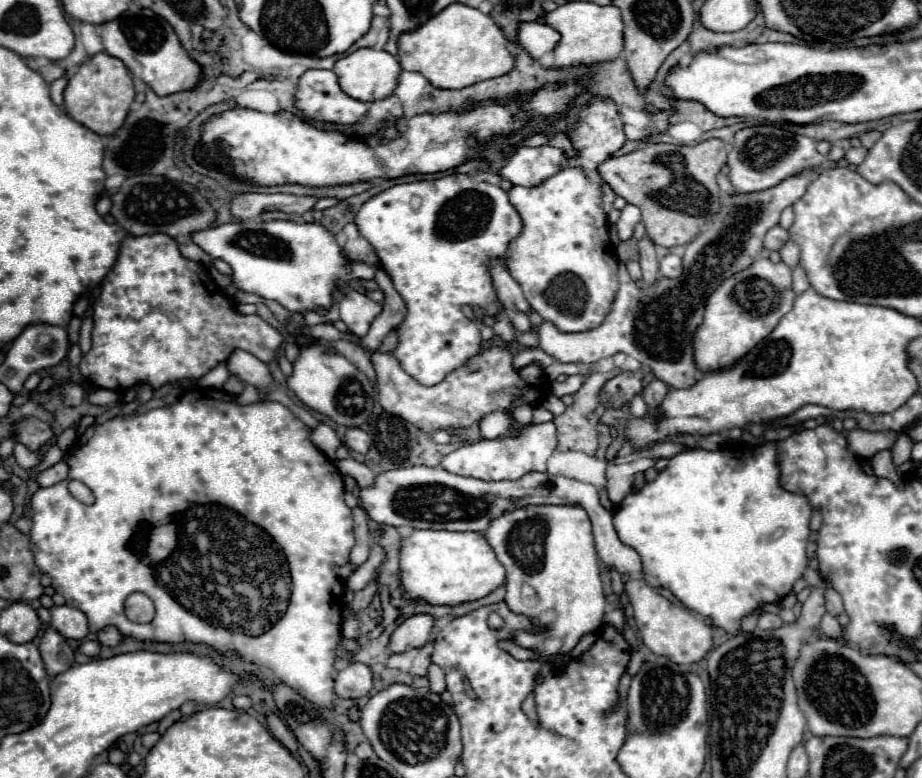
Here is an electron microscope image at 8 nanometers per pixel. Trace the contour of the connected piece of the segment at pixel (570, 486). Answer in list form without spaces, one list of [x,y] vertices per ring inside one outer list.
[[[407,467],[379,473],[371,487],[359,493],[361,507],[375,523],[393,527],[413,527],[413,529],[447,529],[447,531],[485,531],[493,517],[503,511],[517,509],[523,505],[581,505],[591,523],[595,547],[601,563],[621,575],[643,577],[643,563],[639,553],[621,543],[611,521],[611,511],[607,511],[599,501],[597,487],[581,483],[567,477],[557,477],[549,473],[527,473],[517,481],[477,481],[471,477],[453,475],[441,467]]]

